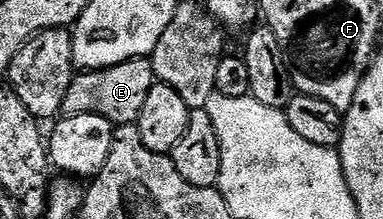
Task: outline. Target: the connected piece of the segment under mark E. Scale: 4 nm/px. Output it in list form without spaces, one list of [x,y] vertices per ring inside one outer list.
[[[146,58],[120,62],[111,68],[82,70],[75,75],[72,86],[68,86],[68,98],[64,98],[62,111],[67,116],[75,116],[76,114],[106,116],[110,119],[111,124],[115,126],[120,124],[137,124],[140,114],[144,110],[144,102],[148,102],[148,94],[154,89],[155,83],[154,65]]]

